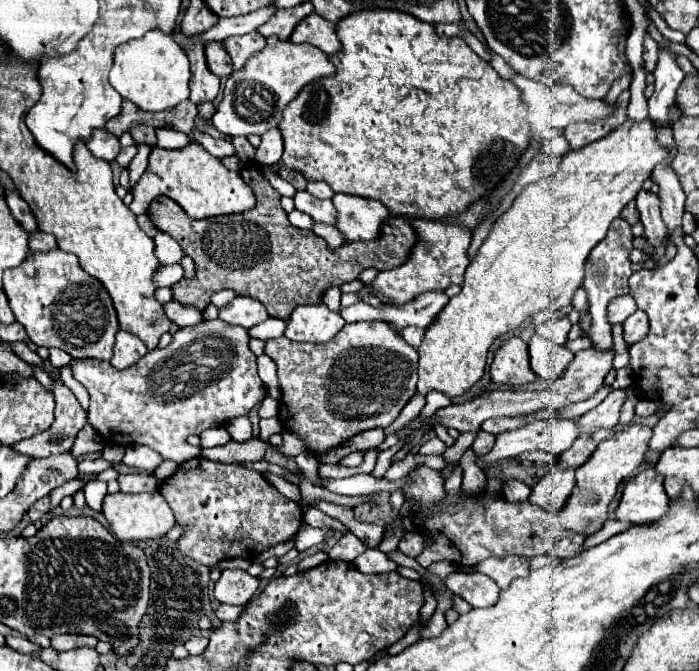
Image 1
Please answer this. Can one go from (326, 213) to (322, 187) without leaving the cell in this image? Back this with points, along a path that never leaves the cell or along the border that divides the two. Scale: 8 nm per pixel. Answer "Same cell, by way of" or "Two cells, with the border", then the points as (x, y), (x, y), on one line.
Two cells, with the border (306, 190), (310, 192), (311, 195), (317, 196), (318, 198), (332, 199)

